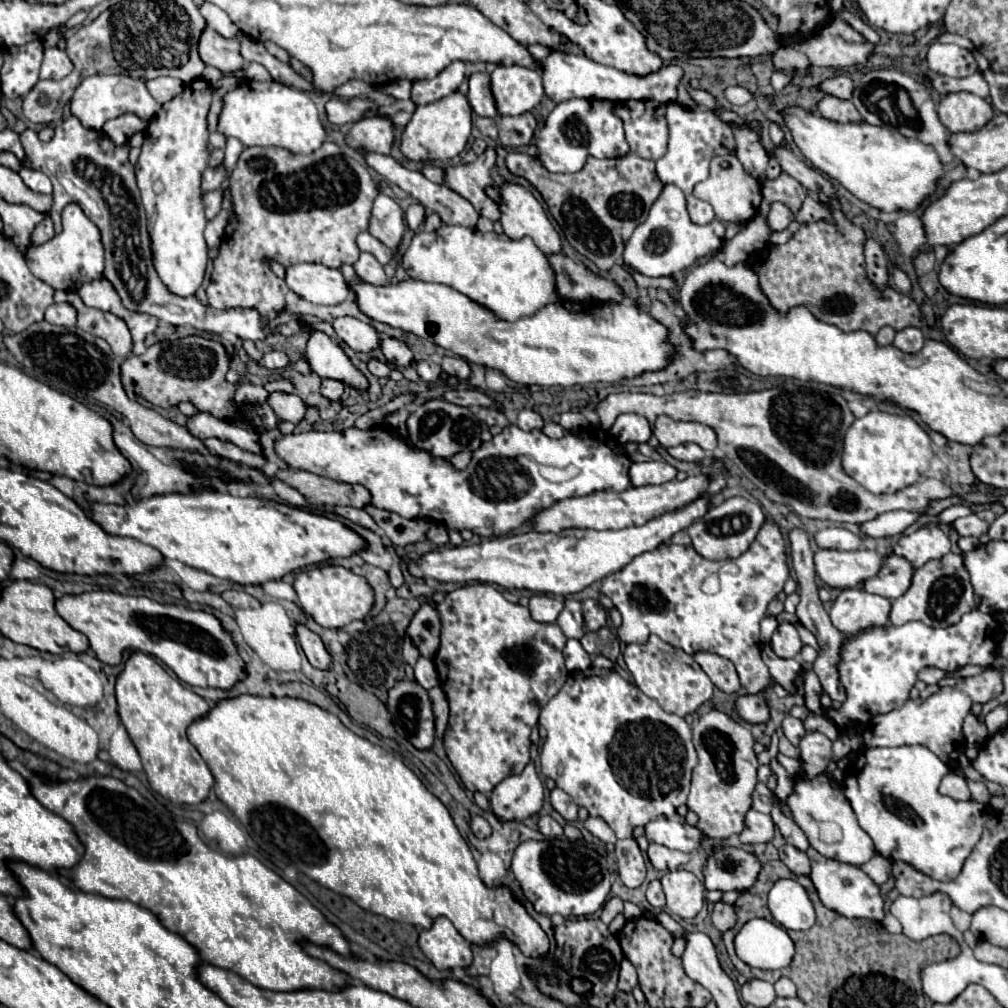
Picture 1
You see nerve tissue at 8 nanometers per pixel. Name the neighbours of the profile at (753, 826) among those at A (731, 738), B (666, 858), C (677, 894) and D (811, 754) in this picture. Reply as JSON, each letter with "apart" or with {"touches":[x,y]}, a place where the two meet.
{"A":{"touches":[744,823]},"B":"apart","C":"apart","D":"apart"}

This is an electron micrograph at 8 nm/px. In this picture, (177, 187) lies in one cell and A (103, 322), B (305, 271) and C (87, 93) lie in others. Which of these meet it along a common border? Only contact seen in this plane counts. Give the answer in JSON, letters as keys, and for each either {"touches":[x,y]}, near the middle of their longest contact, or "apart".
{"A":"apart","B":"apart","C":{"touches":[157,113]}}

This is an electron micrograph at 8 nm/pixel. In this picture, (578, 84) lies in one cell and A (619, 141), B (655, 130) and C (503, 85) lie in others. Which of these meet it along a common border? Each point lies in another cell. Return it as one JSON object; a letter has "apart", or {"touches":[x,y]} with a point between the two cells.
{"A":{"touches":[587,99]},"B":{"touches":[642,99]},"C":{"touches":[542,82]}}

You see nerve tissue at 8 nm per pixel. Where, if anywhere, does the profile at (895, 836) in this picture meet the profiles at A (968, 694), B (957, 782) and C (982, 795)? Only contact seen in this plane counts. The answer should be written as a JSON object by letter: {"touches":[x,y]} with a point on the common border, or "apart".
{"A":{"touches":[913,745]},"B":{"touches":[949,795]},"C":{"touches":[980,803]}}

